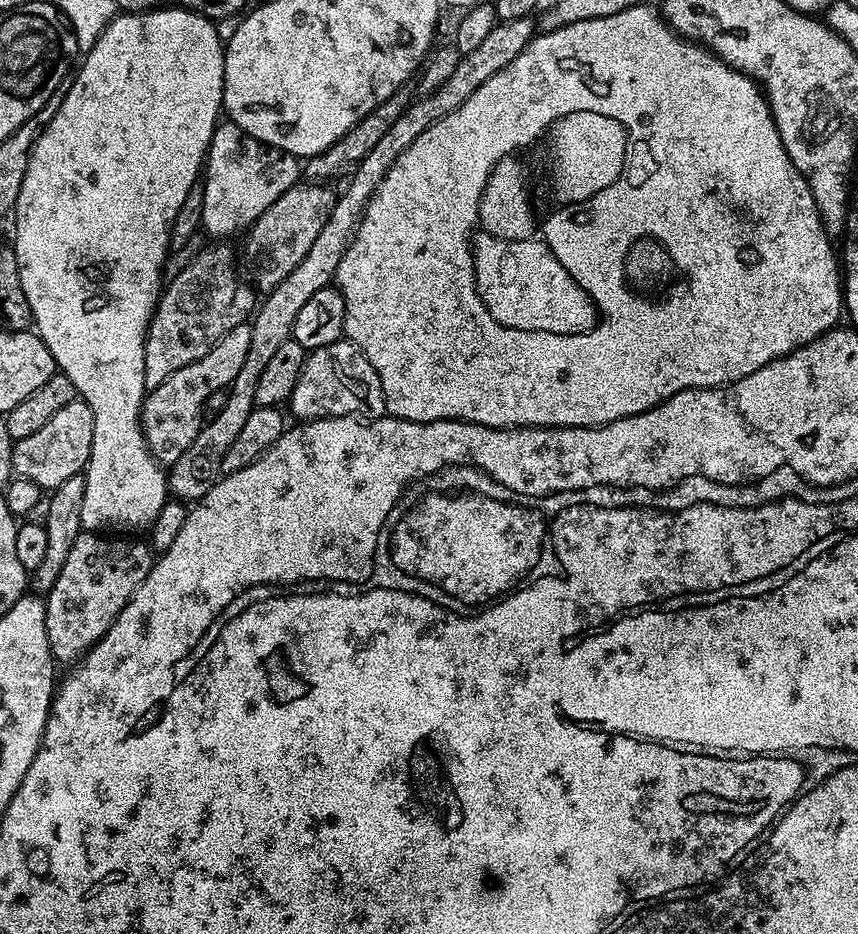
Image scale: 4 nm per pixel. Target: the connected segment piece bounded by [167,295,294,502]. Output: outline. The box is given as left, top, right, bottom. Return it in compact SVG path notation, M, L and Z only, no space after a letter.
M269 295L265 299L265 304L259 308L260 305L255 309L250 320L252 333L250 334L249 353L246 354L246 359L242 362L241 370L238 370L238 374L235 375L228 387L225 406L214 419L207 421L201 427L193 444L182 453L177 461L170 465L170 471L167 473L167 491L177 501L195 502L200 500L220 479L222 458L226 458L226 450L230 450L230 446L234 446L234 438L238 438L246 419L256 407L254 391L258 386L258 378L262 376L263 370L278 347L291 339L294 317L292 316L292 308L288 308L288 304L279 304Z

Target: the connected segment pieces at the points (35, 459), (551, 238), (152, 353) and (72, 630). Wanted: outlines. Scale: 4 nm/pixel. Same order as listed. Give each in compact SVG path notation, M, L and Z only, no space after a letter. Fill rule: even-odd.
M72 400L62 406L42 430L30 434L30 438L15 441L12 449L12 470L21 480L29 480L37 489L54 490L66 478L81 475L85 471L90 458L90 450L94 442L94 426L96 414L85 400Z
M642 2L630 10L622 10L606 18L590 18L586 22L574 22L561 28L541 31L533 36L526 50L522 50L522 54L518 54L518 58L514 58L510 66L502 66L502 70L498 70L494 78L486 78L486 82L482 82L482 86L478 86L478 90L474 90L474 94L470 94L470 98L466 98L466 102L462 102L462 106L454 110L454 114L446 114L446 118L434 122L430 130L414 138L414 142L410 142L410 146L402 150L402 154L398 154L394 166L386 170L386 178L382 178L378 190L370 198L356 231L356 237L350 242L346 254L342 254L342 262L338 262L334 284L340 289L344 299L344 336L351 340L354 346L358 346L358 350L366 354L370 366L374 366L382 382L387 415L410 422L469 420L471 424L485 424L488 428L598 428L601 424L630 418L634 414L642 414L646 410L656 408L663 400L669 400L682 390L722 388L726 384L738 382L746 378L746 374L754 374L754 370L762 370L762 366L791 352L800 351L802 346L808 345L814 338L837 327L842 320L842 268L838 263L837 249L836 252L832 249L833 241L822 224L818 206L814 202L814 194L804 181L804 175L797 170L794 162L790 162L790 154L786 154L786 146L782 146L778 130L760 132L744 116L772 116L772 109L768 107L760 85L746 74L735 72L704 45L676 35L676 31L665 22L663 15L657 9L655 12L654 9L647 8L647 3ZM551 124L556 124L548 132L548 144L552 147L552 176L524 176L523 170L516 164L500 164L496 168L496 163L503 156L508 156L519 148L530 147ZM544 200L549 200L556 208L573 208L576 211L576 240L568 232L559 232L556 228L547 232L544 229L548 224L547 218L544 217ZM562 276L576 276L576 280L580 280L580 284L584 284L584 288L588 288L588 292L592 292L592 296L600 300L600 332L592 332L592 336L572 336L572 340L564 340L564 336L536 336L536 280L562 286Z
M227 243L217 244L217 248L202 249L163 289L144 340L145 389L158 387L175 371L197 362L234 326L245 323L253 311L253 289L236 277L238 264L232 261Z
M81 531L80 537L70 546L70 554L62 562L62 570L54 586L46 594L46 634L57 665L77 663L110 630L118 614L132 600L134 590L150 574L154 552L140 538L107 540L104 534Z

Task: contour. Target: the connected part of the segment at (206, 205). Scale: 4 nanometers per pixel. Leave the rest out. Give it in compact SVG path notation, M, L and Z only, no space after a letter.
M231 122L217 123L202 169L202 214L200 227L216 238L243 233L286 190L301 179L302 164L297 157L270 146Z

